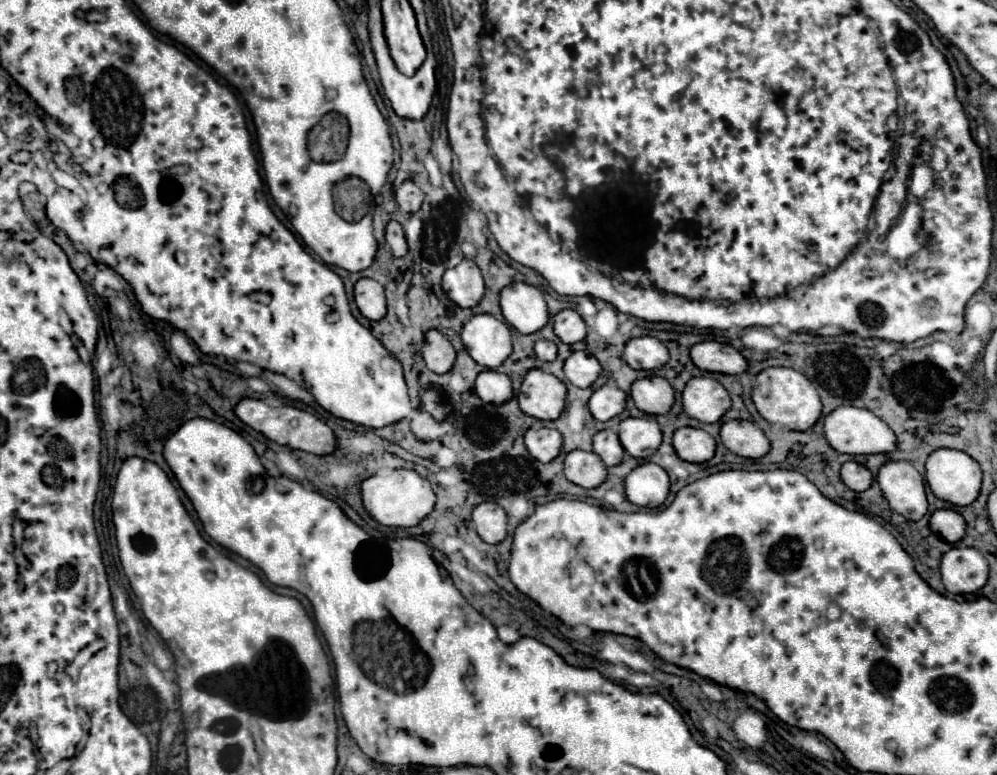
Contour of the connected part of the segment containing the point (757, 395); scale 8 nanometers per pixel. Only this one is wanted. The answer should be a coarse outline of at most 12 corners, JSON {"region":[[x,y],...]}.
{"region":[[765,368],[751,400],[771,424],[809,430],[815,386],[793,368]]}

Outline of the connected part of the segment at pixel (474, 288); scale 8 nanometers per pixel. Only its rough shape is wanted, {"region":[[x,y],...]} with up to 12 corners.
{"region":[[463,258],[445,270],[443,290],[461,308],[485,292],[481,270]]}

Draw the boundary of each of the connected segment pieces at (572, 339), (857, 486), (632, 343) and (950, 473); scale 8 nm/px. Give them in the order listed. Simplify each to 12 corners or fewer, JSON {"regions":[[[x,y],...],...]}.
{"regions":[[[575,310],[553,316],[553,330],[565,344],[585,338],[587,324]],[[857,462],[841,466],[841,480],[855,492],[871,486],[871,472]],[[657,338],[625,344],[623,360],[633,370],[657,370],[669,352]],[[939,448],[925,480],[955,506],[975,502],[981,468],[969,454]]]}

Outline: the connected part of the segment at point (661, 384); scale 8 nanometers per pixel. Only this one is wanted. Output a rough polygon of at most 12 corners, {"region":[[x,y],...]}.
{"region":[[661,376],[635,380],[631,398],[645,414],[665,414],[675,400]]}

